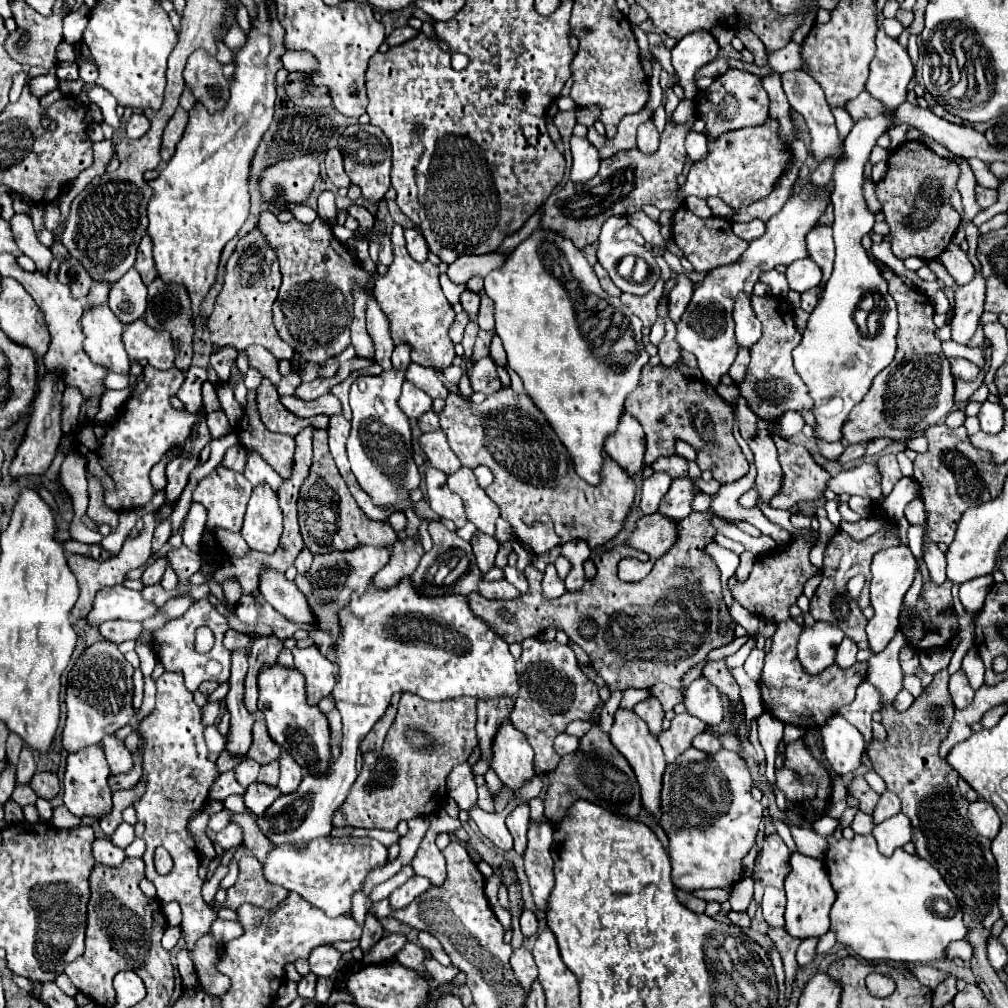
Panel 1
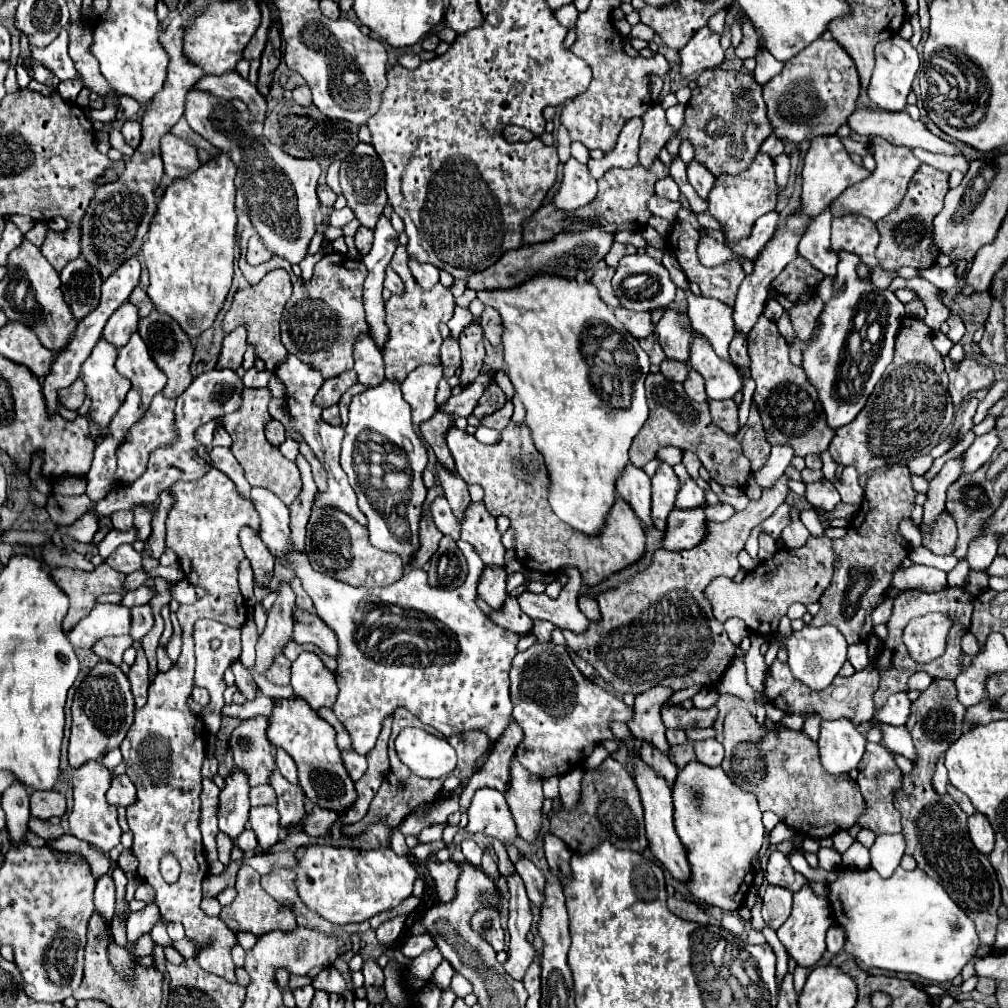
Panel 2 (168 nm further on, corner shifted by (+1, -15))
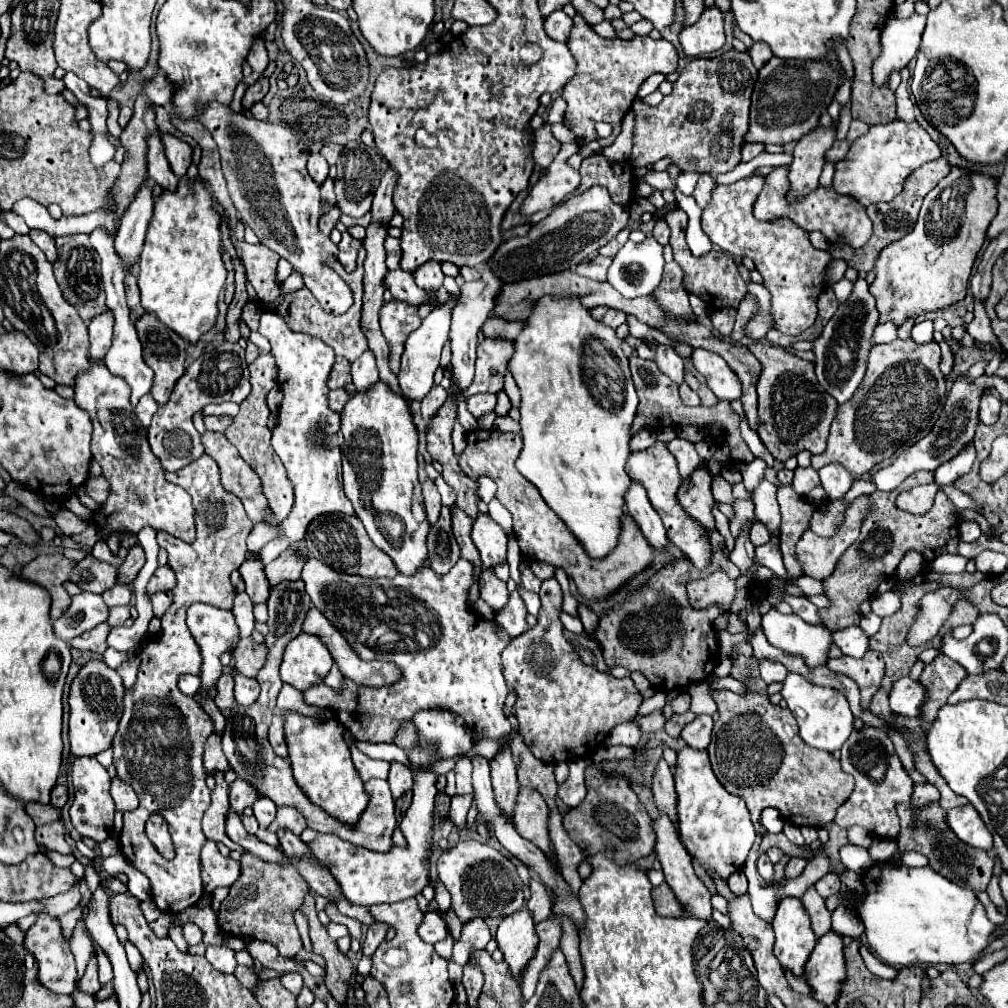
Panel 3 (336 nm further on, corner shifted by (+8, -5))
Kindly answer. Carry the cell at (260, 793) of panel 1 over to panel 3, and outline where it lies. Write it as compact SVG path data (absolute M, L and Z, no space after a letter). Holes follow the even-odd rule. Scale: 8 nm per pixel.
M258 797L256 803L252 805L252 809L254 809L254 815L262 829L266 829L276 817L276 805L268 797Z

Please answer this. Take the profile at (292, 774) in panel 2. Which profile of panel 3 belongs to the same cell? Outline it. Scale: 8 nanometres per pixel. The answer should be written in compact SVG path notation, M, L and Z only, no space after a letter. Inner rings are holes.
M282 711L274 715L274 721L272 721L272 725L270 725L270 735L268 735L268 739L270 739L272 747L274 747L274 751L276 751L282 759L288 759L286 741L284 741L284 721L286 721L286 719L284 719L284 713L282 713Z

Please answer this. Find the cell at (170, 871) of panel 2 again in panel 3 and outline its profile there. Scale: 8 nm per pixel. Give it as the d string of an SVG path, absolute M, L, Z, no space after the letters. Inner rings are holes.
M158 813L150 815L150 819L146 823L146 835L150 837L150 841L156 845L156 849L166 859L174 857L174 847L172 847L172 841L170 841L170 835L168 835L168 827L166 827L166 821L164 821L162 815L158 815Z

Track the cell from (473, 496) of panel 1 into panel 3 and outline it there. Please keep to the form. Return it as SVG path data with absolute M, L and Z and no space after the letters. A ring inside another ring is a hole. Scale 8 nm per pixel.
M480 513L472 527L472 541L480 553L482 567L490 569L500 563L506 563L508 535L506 531L488 515Z

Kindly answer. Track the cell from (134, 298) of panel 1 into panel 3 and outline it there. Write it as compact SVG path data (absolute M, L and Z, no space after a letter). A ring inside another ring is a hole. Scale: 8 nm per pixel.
M110 311L94 317L88 325L90 331L90 359L100 361L108 353L112 345L112 329L114 329L114 315Z

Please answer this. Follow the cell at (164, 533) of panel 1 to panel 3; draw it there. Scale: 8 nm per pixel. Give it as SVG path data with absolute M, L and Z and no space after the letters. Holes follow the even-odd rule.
M86 555L74 565L68 581L76 583L82 591L104 593L116 583L116 569L110 563L98 561L92 555Z

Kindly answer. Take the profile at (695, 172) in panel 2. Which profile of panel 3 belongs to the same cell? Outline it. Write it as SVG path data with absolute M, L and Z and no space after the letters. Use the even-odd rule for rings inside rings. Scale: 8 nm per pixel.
M702 175L696 189L694 189L694 199L698 203L700 209L704 209L708 203L710 203L710 197L712 197L712 189L716 187L716 183L712 181L710 175Z

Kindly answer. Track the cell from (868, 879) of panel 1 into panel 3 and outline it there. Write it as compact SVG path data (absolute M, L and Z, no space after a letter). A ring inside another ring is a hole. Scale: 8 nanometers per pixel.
M878 863L876 869L870 869L864 875L866 893L862 901L856 903L858 915L866 927L868 945L878 953L878 957L892 965L958 965L958 963L976 963L982 951L990 945L990 937L998 929L988 917L984 905L978 901L972 889L960 887L932 867L906 867L898 863Z

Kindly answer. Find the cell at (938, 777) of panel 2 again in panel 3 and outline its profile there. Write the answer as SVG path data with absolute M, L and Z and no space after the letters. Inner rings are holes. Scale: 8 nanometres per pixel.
M914 783L914 791L912 791L912 797L910 797L910 809L920 811L922 807L936 803L938 799L940 799L940 793L932 783L926 783L926 785Z

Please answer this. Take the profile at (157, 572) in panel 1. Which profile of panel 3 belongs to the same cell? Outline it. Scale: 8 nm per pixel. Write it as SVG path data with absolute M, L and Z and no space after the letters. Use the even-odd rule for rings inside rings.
M114 585L110 587L106 593L102 593L102 599L108 607L116 607L116 605L128 605L130 603L130 589L128 585Z

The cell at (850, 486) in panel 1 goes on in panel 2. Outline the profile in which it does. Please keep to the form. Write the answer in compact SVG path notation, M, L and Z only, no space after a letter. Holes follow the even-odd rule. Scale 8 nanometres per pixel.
M817 481L817 483L807 485L807 501L813 507L831 511L841 501L841 497L839 497L839 493L831 481Z

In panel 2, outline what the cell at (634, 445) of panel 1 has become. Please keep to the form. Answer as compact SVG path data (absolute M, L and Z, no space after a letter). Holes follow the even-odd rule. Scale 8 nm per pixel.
M629 461L625 471L621 471L615 487L617 487L617 495L625 499L633 507L637 517L649 527L651 525L651 479L647 477L647 473Z

